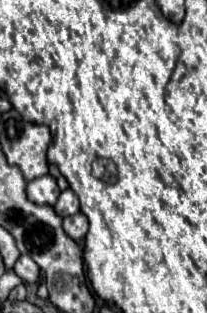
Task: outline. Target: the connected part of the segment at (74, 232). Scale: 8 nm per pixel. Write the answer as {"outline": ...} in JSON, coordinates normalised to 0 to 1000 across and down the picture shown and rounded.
{"outline":[[[372,681],[372,687],[343,687],[343,693],[314,693],[304,700],[304,732],[314,744],[362,764],[362,770],[391,770],[420,744],[420,693],[401,681]]]}

